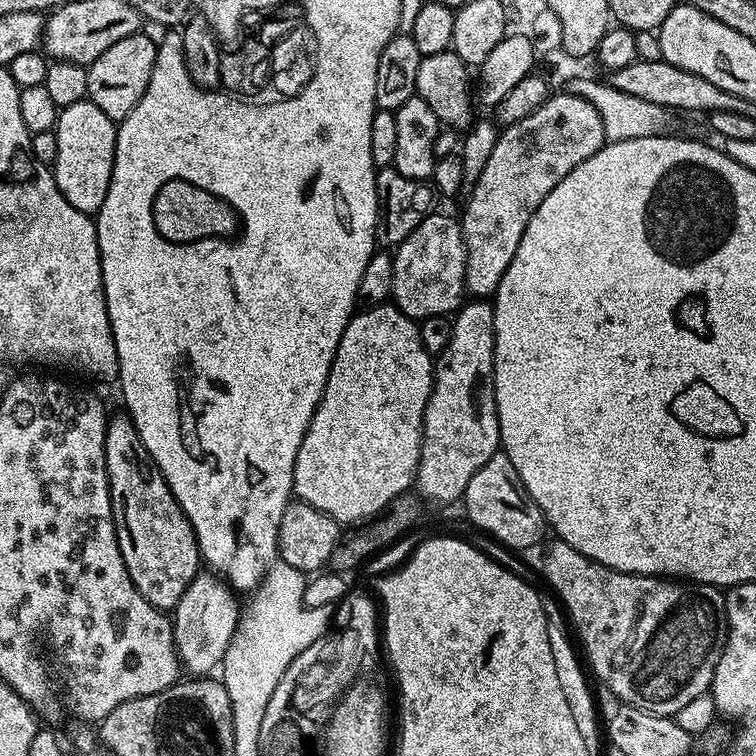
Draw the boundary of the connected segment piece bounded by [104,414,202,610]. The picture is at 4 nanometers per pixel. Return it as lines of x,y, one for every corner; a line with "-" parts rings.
126,414
107,421
104,429
104,457
108,471
108,492
112,496
112,521
116,523
116,534
120,553
134,586
155,608
172,610
191,580
201,571
202,557
196,541
196,532
190,526
182,506
174,498
170,486
164,480
160,468
150,458
146,446
138,438
138,430

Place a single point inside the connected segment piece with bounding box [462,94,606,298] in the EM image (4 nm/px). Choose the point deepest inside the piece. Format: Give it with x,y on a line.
533,155

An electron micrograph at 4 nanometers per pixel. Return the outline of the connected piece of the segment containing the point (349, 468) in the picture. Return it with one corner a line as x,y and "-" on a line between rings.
392,302
360,311
349,320
338,342
329,380
302,438
292,475
295,495
341,525
350,523
355,516
360,522
375,517
384,512
392,499
413,487
420,447
424,444
424,411
434,379
433,353
422,346
420,330
413,317

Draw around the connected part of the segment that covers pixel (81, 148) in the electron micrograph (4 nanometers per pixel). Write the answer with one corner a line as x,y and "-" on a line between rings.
87,98
59,109
54,129
56,134
56,158
54,161
56,180
54,176
54,188
55,191
62,193
66,198
66,202
70,202
70,206
89,214
95,214
100,211
112,177
114,154
116,153
117,127
117,121
112,120
106,114
102,114
102,110
98,110
98,106
94,106
94,102

